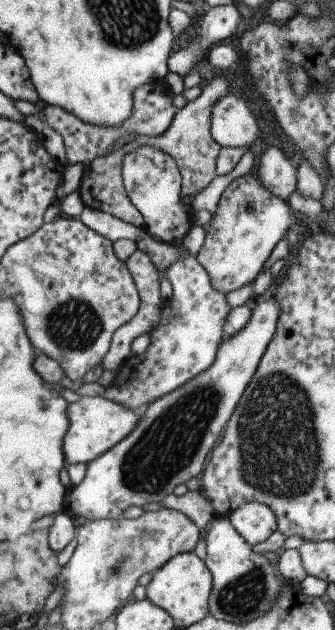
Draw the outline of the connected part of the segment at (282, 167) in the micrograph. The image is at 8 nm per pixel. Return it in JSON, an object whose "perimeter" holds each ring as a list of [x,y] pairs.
{"perimeter":[[[270,146],[259,155],[256,177],[274,197],[284,200],[296,187],[296,167],[278,147]]]}

